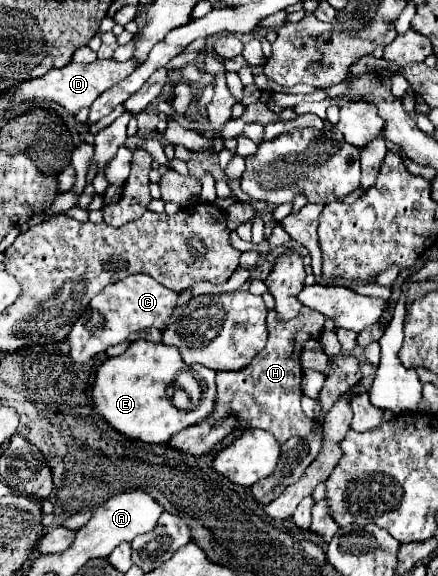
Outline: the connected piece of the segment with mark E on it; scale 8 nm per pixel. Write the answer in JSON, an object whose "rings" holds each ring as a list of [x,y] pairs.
{"rings":[[[135,340],[127,352],[103,362],[93,386],[97,412],[125,436],[149,444],[165,444],[191,424],[203,422],[215,408],[217,372],[203,364],[187,364],[173,346]]]}

